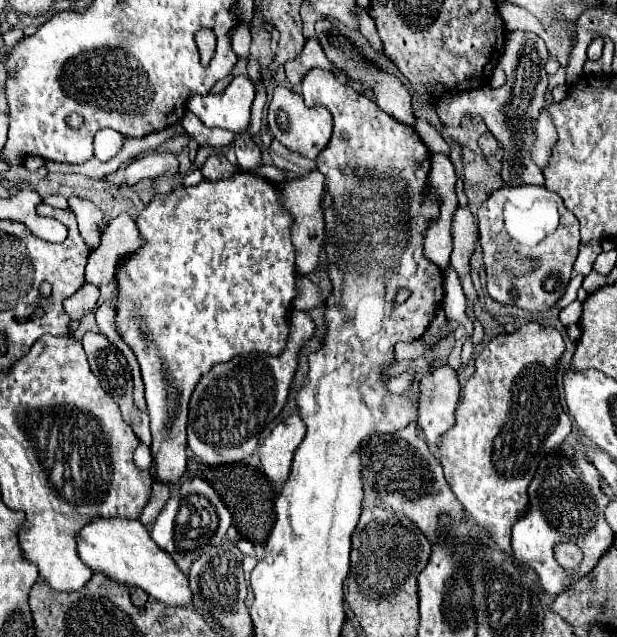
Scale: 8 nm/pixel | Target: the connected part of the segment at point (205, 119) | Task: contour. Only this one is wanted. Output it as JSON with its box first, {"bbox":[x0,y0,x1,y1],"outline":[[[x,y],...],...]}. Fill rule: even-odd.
{"bbox":[187,76,256,150],"outline":[[[235,76],[231,80],[231,84],[221,92],[221,94],[209,94],[207,98],[203,96],[189,96],[187,100],[187,110],[191,110],[205,126],[209,128],[225,128],[231,132],[235,132],[233,147],[239,146],[245,150],[247,144],[256,144],[251,137],[247,135],[249,126],[249,116],[251,116],[251,104],[255,98],[255,86],[247,76]]]}

